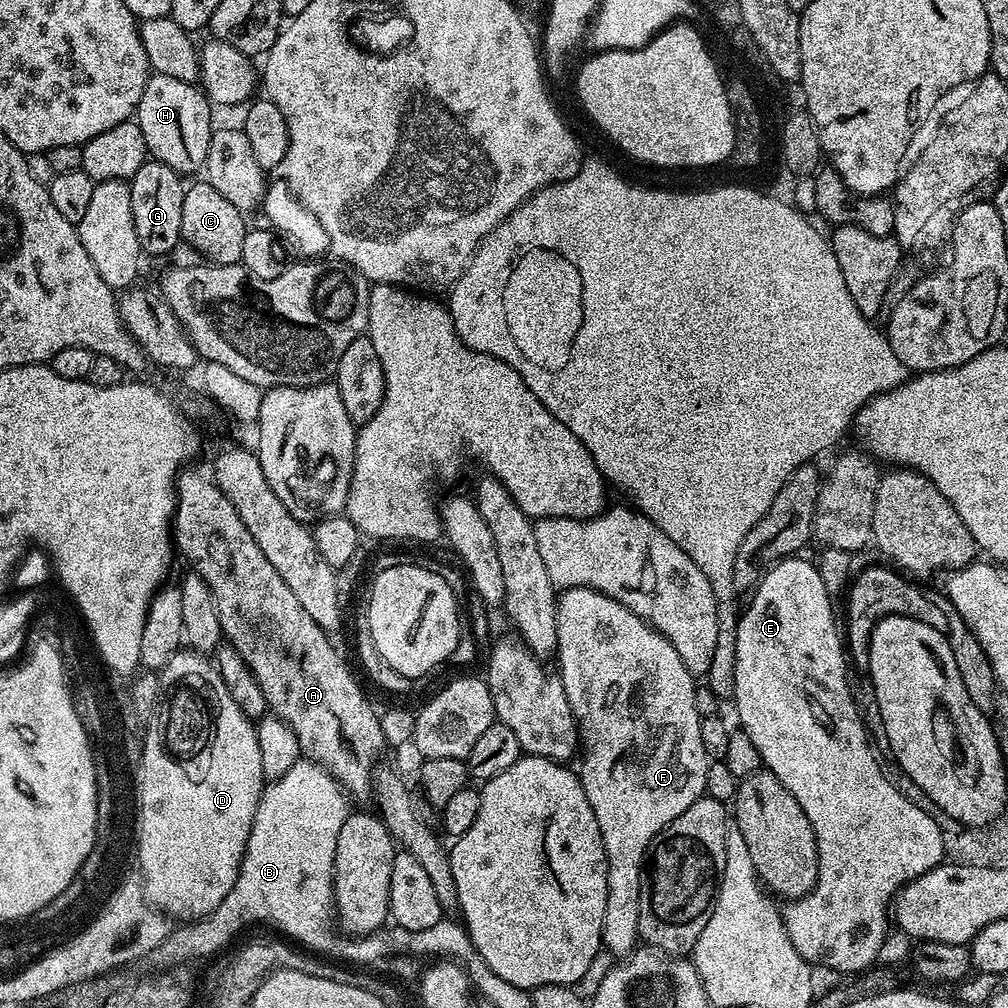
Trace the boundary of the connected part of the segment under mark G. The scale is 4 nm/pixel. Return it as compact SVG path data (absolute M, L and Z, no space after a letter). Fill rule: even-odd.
M145 160L143 166L130 181L130 210L134 210L134 230L138 233L141 253L164 256L181 247L182 202L186 189L181 173L161 160Z

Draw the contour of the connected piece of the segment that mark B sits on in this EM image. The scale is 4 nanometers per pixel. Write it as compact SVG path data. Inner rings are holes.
M301 758L298 762L294 762L294 766L290 766L290 771L287 774L282 774L282 778L271 781L265 787L264 793L260 796L260 801L256 807L256 813L254 814L254 822L252 823L252 829L250 830L250 838L246 842L246 850L244 851L244 857L240 863L240 873L238 878L234 882L234 886L230 886L230 894L226 894L224 901L211 912L209 916L201 916L198 920L185 923L183 926L177 927L173 931L172 935L168 939L160 943L158 949L158 956L161 956L165 960L165 965L168 966L184 966L187 960L204 960L207 956L212 956L215 952L220 952L240 931L243 930L247 924L269 924L272 928L277 928L280 932L285 932L289 936L289 941L297 940L300 945L305 949L311 950L316 954L330 954L326 952L341 952L348 960L353 960L353 965L356 966L370 966L366 964L375 965L380 962L380 952L390 952L392 954L392 948L400 948L400 944L392 944L392 940L396 940L396 932L390 932L386 927L379 932L370 932L367 936L361 936L359 938L344 938L344 941L340 941L338 937L332 933L331 924L334 924L334 901L332 898L332 871L334 870L334 850L338 850L338 833L342 830L342 822L346 822L346 818L350 815L350 803L349 797L346 795L340 783L327 770L316 764L313 760L307 758Z

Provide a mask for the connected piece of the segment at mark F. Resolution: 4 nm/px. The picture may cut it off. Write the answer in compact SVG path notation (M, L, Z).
M566 588L559 593L556 601L556 629L558 630L558 642L554 660L560 663L558 675L562 686L566 690L566 698L570 702L570 710L576 719L578 729L578 744L582 749L582 755L579 757L580 768L578 775L582 782L582 790L586 790L586 798L590 802L590 812L598 822L598 830L602 834L604 843L604 853L608 869L606 870L606 915L602 918L602 944L613 954L628 954L637 947L640 940L640 931L638 930L638 918L640 917L640 899L642 898L642 874L644 873L644 858L648 854L648 849L655 838L664 828L670 826L672 822L691 803L705 795L706 774L710 763L706 750L702 750L702 730L700 722L702 717L694 706L694 694L698 687L697 681L686 670L682 658L678 658L678 650L660 632L653 630L652 625L648 624L638 614L626 610L622 602L610 598L593 588Z

